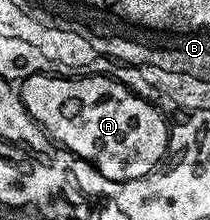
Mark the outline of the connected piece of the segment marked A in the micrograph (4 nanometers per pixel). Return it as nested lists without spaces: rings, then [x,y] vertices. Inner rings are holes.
[[[56,74],[27,76],[26,79],[20,80],[19,94],[29,116],[37,123],[38,127],[53,140],[53,142],[61,144],[62,147],[66,147],[72,155],[79,156],[83,162],[94,167],[100,175],[107,177],[116,183],[129,185],[132,184],[133,180],[139,179],[152,171],[156,171],[159,164],[165,158],[165,152],[169,149],[169,142],[165,140],[165,135],[169,130],[165,127],[161,127],[161,119],[157,119],[158,108],[146,99],[143,100],[142,103],[137,103],[137,99],[133,99],[131,88],[125,87],[123,84],[117,83],[116,81],[113,81],[112,83],[104,82],[103,76],[100,78],[89,75],[84,77],[58,77]]]

